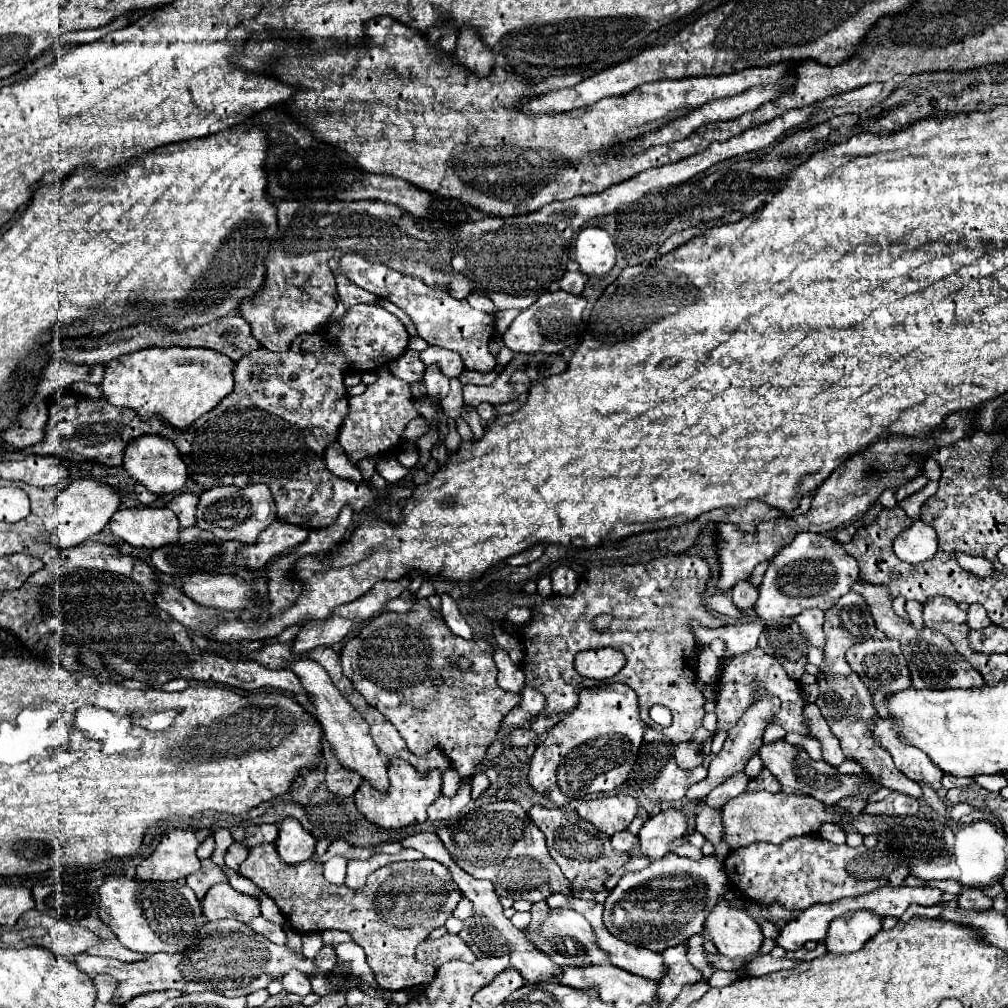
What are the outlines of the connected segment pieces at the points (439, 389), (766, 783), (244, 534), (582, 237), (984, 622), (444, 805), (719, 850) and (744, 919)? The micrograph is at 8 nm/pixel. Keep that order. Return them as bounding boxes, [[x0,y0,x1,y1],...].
[[423,365,449,403],[747,769,781,791],[197,485,275,545],[575,227,615,275],[967,603,991,629],[427,779,471,823],[695,801,729,861],[705,897,765,961]]

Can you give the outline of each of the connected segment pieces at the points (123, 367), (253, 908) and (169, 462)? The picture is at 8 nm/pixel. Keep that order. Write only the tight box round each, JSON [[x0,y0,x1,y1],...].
[[103,347,235,427],[201,881,261,923],[123,435,187,495]]

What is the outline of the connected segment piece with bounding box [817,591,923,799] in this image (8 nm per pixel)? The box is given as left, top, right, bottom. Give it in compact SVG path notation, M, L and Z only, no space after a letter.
M855 591L843 595L837 601L835 609L825 611L825 627L823 629L827 633L827 645L825 645L825 665L821 667L823 677L819 677L819 681L817 681L819 683L817 705L823 713L823 717L827 719L833 735L841 741L841 749L843 749L845 757L855 759L863 769L867 769L875 779L879 779L883 787L887 787L891 791L905 793L905 795L915 797L915 799L921 799L923 793L921 793L919 783L911 781L901 771L897 771L889 751L875 745L875 741L867 729L867 721L875 715L875 707L871 707L873 699L871 699L865 683L859 679L859 675L845 661L845 651L851 645L867 641L875 633L875 623L873 623L869 605Z

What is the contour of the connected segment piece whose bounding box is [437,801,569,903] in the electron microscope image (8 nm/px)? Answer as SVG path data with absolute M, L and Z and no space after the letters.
M515 801L483 805L459 821L439 827L437 835L453 861L475 879L491 881L499 897L535 903L553 893L569 895L569 883L565 881L559 865L551 859L545 845L545 835L533 825L529 815Z

